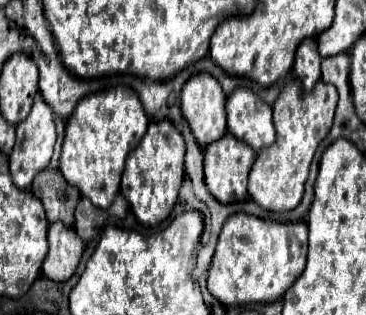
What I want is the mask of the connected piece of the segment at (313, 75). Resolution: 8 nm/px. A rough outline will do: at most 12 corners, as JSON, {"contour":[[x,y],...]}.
{"contour":[[315,38],[303,40],[295,72],[305,90],[321,78],[321,56]]}

